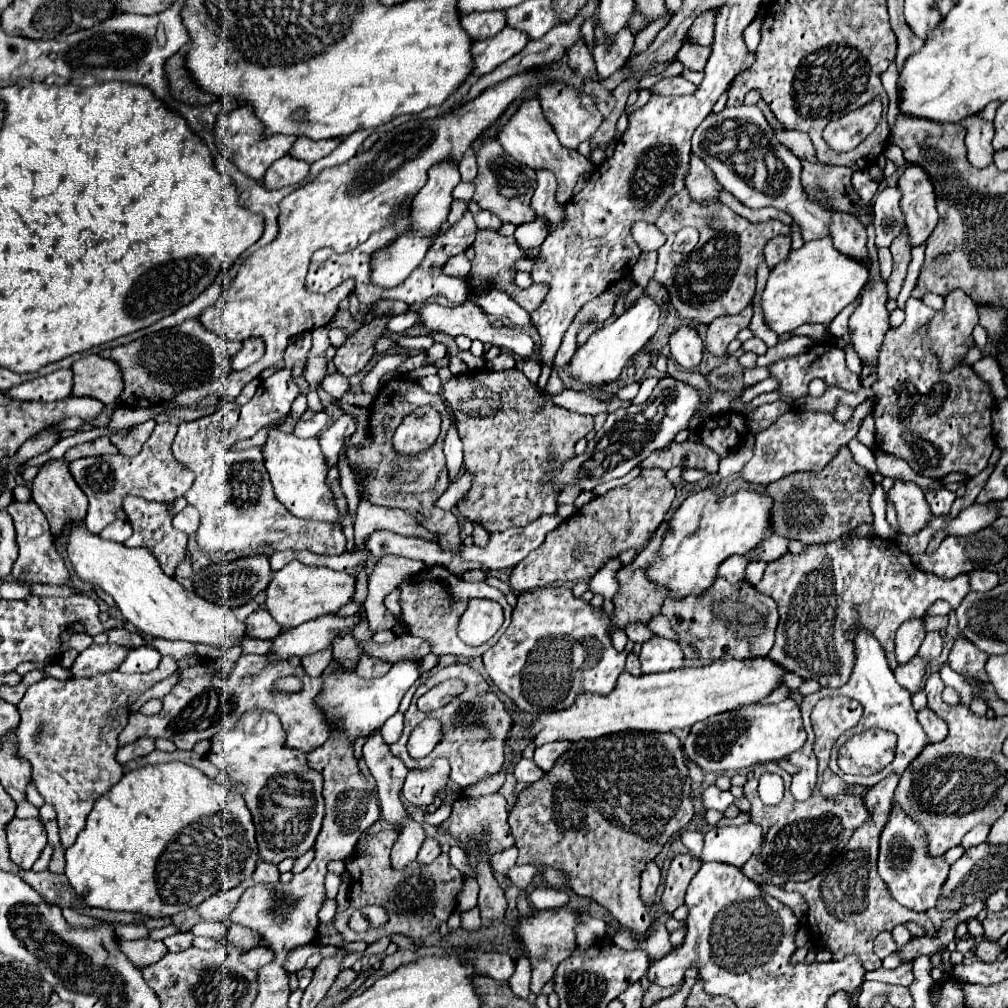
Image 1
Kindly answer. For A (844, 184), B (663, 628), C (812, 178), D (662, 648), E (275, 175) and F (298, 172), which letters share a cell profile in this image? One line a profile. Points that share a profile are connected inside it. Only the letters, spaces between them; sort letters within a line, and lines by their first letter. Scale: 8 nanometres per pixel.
A C
B
D
E F

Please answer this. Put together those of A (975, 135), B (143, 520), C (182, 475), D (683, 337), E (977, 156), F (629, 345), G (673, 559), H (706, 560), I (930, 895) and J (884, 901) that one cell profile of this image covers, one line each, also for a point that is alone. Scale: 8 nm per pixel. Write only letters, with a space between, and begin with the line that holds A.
A E
B
C
D
F
G H
I
J

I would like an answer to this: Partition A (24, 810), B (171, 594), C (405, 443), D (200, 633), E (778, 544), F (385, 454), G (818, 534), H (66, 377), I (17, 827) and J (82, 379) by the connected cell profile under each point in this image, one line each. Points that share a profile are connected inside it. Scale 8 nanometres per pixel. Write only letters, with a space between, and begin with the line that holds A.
A
B D
C
E
F
G
H
I
J

